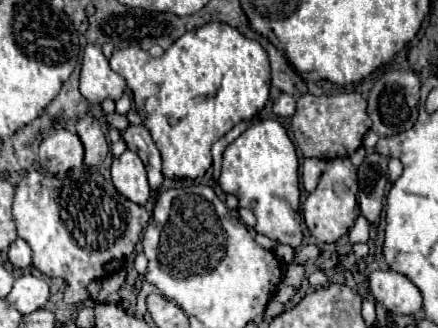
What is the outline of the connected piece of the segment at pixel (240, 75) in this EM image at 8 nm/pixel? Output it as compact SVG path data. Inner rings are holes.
M210 22L186 32L160 58L153 58L140 46L122 48L112 54L110 68L120 74L132 90L138 114L144 118L144 126L150 130L162 154L162 168L168 178L202 178L212 166L212 144L238 122L256 116L264 108L270 92L270 62L266 50L256 40L244 38L236 28L222 22Z

